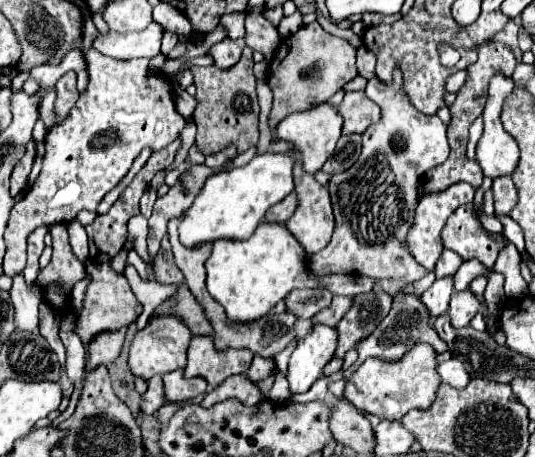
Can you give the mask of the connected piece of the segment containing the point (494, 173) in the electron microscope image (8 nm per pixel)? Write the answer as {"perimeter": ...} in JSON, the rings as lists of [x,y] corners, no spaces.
{"perimeter":[[[495,73],[495,77],[491,77],[491,81],[489,81],[489,95],[487,95],[485,111],[483,111],[483,125],[485,125],[485,129],[483,129],[483,135],[481,135],[479,143],[477,143],[475,159],[481,165],[483,175],[491,177],[491,179],[501,177],[501,175],[511,175],[515,171],[515,165],[519,163],[519,147],[517,147],[515,139],[511,139],[505,133],[505,129],[501,125],[501,119],[499,119],[503,99],[511,93],[511,89],[513,89],[513,79],[503,75],[503,73]]]}

